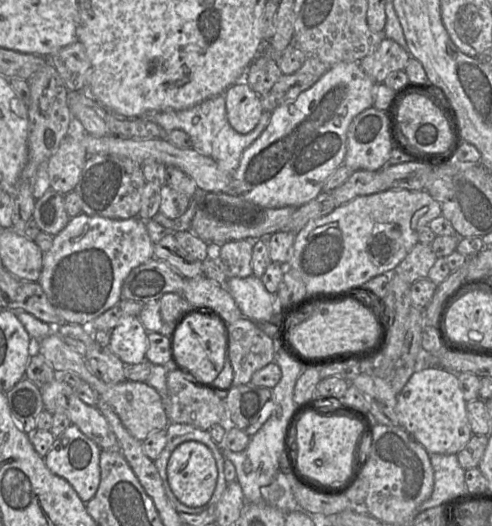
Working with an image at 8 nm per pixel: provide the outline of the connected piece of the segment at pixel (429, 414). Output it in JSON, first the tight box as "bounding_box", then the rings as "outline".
{"bounding_box":[396,365,472,454],"outline":[[[421,365],[396,396],[401,426],[428,454],[456,454],[472,437],[466,401],[457,374],[437,365]]]}

